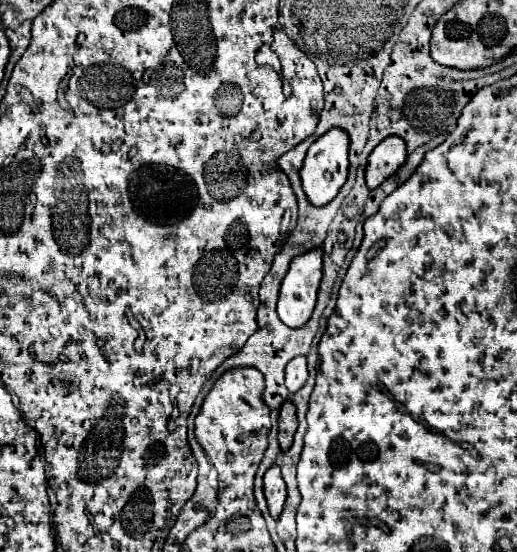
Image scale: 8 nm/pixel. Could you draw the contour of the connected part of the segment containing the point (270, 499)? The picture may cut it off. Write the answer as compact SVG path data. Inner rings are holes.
M272 466L264 474L264 496L266 496L266 502L268 502L270 516L274 520L278 520L278 516L282 512L282 506L284 506L284 500L286 500L286 484L284 484L284 480L280 476L278 466Z

